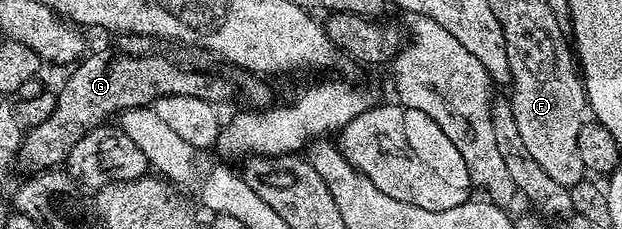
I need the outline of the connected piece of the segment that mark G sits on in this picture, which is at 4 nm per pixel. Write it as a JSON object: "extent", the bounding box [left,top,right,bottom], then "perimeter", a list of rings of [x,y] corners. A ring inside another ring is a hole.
{"extent":[17,49,234,171],"perimeter":[[[102,49],[99,53],[91,52],[82,58],[69,70],[70,73],[63,83],[62,89],[57,90],[58,102],[56,111],[52,111],[51,117],[44,119],[35,129],[26,129],[22,138],[22,146],[18,149],[17,164],[23,165],[26,171],[45,171],[61,166],[69,157],[72,147],[84,139],[88,131],[98,128],[99,125],[107,122],[110,115],[119,114],[124,109],[140,109],[153,106],[160,97],[195,97],[204,99],[209,105],[221,106],[221,101],[226,101],[234,93],[234,85],[226,77],[218,73],[201,73],[198,69],[185,69],[177,65],[170,57],[162,53],[146,53],[143,57],[137,57],[134,53],[113,53],[110,49]]]}

